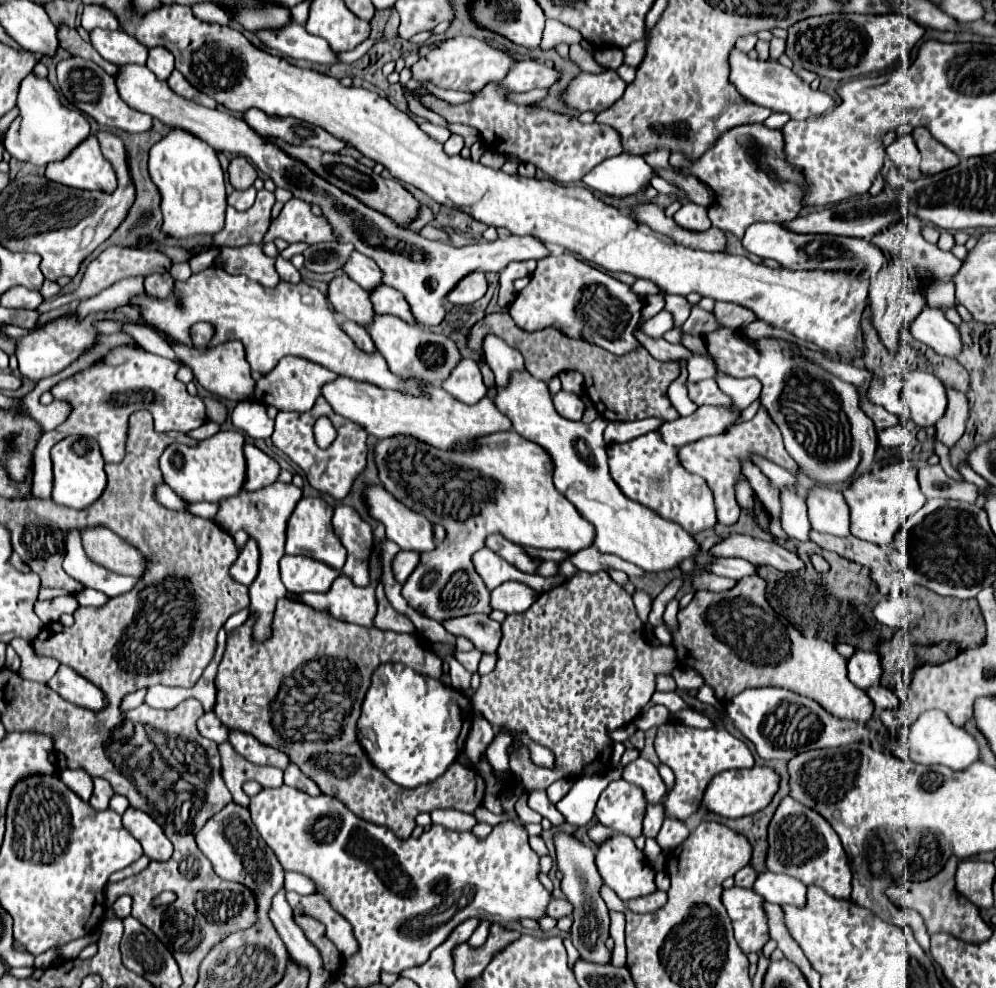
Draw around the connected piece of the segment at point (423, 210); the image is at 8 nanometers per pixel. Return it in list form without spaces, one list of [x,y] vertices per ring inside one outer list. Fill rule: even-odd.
[[[420,205],[420,211],[418,211],[418,217],[412,221],[412,223],[408,223],[408,225],[404,225],[404,227],[408,227],[408,229],[412,229],[412,231],[420,231],[420,229],[424,229],[430,221],[434,219],[434,213],[432,213],[432,209],[428,207],[428,205]]]

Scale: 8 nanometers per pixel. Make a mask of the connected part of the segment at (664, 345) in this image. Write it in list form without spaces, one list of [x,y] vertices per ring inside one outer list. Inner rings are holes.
[[[636,331],[634,337],[640,339],[640,345],[646,347],[656,359],[662,359],[662,361],[682,361],[692,356],[692,353],[682,344],[671,344],[664,339],[652,339],[644,335],[644,331]]]

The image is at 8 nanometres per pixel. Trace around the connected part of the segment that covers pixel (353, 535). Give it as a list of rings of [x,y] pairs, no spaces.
[[[338,505],[332,517],[334,533],[348,551],[342,573],[358,587],[370,585],[370,555],[372,555],[372,529],[346,505]]]

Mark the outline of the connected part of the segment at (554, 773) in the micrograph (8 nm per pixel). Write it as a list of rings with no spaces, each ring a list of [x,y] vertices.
[[[578,571],[560,587],[540,593],[524,613],[506,615],[502,633],[504,637],[496,651],[496,669],[482,677],[482,683],[472,697],[472,707],[482,711],[494,729],[506,725],[508,729],[524,731],[532,741],[554,751],[556,769],[544,769],[534,765],[528,749],[514,739],[518,749],[510,755],[510,767],[526,789],[546,789],[558,779],[608,773],[612,767],[612,741],[608,731],[632,723],[654,695],[656,677],[660,673],[670,675],[678,665],[672,647],[652,647],[646,641],[644,625],[638,621],[632,595],[614,583],[606,571]]]

